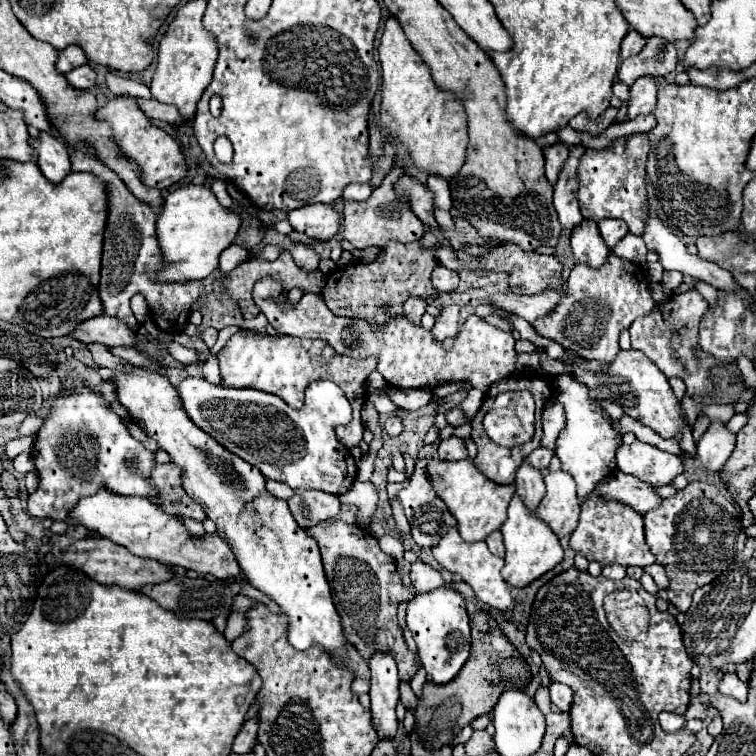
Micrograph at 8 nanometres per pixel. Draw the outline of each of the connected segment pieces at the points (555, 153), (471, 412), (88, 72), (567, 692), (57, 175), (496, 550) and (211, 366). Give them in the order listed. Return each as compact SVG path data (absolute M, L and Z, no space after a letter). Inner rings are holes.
M564 143L560 145L550 145L550 149L544 149L544 157L546 157L546 177L550 183L556 183L558 173L564 165L564 161L568 159L568 147Z
M470 389L468 395L464 397L464 401L460 403L460 409L462 409L464 417L466 417L466 423L470 423L470 421L474 419L476 411L478 411L480 405L482 405L482 399L484 399L484 393L478 391L478 389Z
M86 63L86 65L80 65L80 67L72 69L72 71L66 75L66 79L68 79L70 85L76 87L76 89L94 89L94 85L96 85L96 71L94 71L92 65Z
M552 683L550 685L550 697L552 703L560 709L560 711L568 711L572 705L572 689L568 685L562 683Z
M40 133L36 139L30 139L30 145L38 153L38 167L48 181L60 183L70 173L70 157L66 145L50 133Z
M500 531L490 533L490 535L486 537L486 545L488 545L488 549L490 549L494 555L504 557L504 543L502 543L502 533L500 533Z
M208 353L205 360L201 362L201 368L204 369L204 375L210 383L218 385L222 382L219 362L216 355Z

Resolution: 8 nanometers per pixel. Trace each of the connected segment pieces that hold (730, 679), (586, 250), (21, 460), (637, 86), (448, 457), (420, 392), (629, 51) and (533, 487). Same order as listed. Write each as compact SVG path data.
M724 673L724 677L720 679L720 683L718 683L718 691L722 693L722 695L730 695L730 697L736 697L738 701L746 701L746 691L748 691L748 687L746 687L746 683L742 683L740 679L738 679L738 675L736 673Z
M582 221L578 229L572 233L572 251L578 263L586 263L590 267L600 267L610 249L602 241L602 235L598 233L598 223L596 221Z
M22 453L22 455L18 455L14 461L14 469L16 471L20 471L20 473L30 473L32 469L34 469L34 461L32 461L32 457L30 457L30 453Z
M642 77L630 87L630 105L628 105L628 119L638 115L648 115L654 111L658 95L658 81L654 77Z
M450 437L450 439L442 441L442 443L438 445L438 459L442 459L442 461L460 461L460 459L468 459L464 439Z
M388 385L386 391L392 403L404 411L416 411L432 401L432 393L426 393L426 389L398 389Z
M632 29L632 31L624 37L624 41L622 41L620 57L622 57L622 59L628 59L628 57L636 55L644 45L646 45L646 37L644 37L644 35L640 35L640 33L636 33L636 31Z
M522 463L516 475L516 495L524 501L528 511L532 513L536 511L544 493L546 493L546 487L544 487L544 477L540 475L540 471L530 467L528 463Z

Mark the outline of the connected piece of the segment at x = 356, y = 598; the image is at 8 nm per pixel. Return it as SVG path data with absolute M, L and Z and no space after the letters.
M332 519L306 529L306 533L314 537L320 547L326 577L332 589L336 611L342 619L346 641L358 649L364 661L366 657L370 657L370 653L374 653L374 649L390 649L390 653L394 653L400 679L410 683L410 679L420 669L420 661L416 655L410 653L402 637L396 611L402 601L410 601L418 591L414 587L402 585L402 579L396 571L396 561L390 555L386 555L380 549L378 539L362 527Z

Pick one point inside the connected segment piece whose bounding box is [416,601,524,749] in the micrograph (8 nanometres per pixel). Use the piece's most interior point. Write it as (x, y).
(443, 710)

